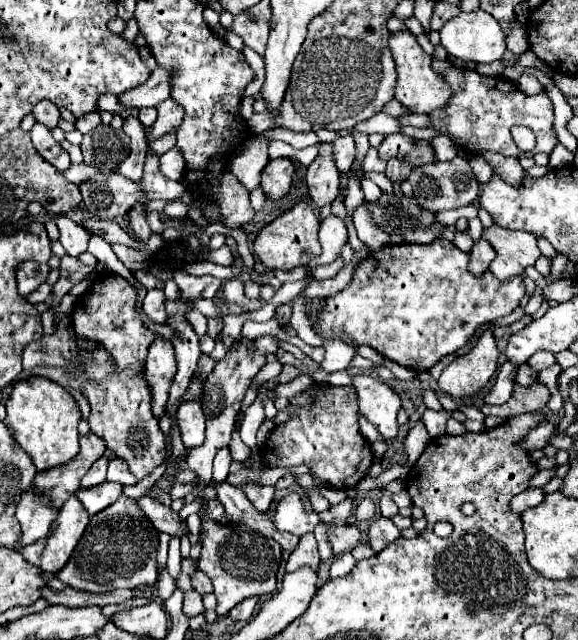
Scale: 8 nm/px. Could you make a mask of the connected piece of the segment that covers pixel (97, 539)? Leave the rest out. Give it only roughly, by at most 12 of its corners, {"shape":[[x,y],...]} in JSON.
{"shape":[[121,495],[55,577],[91,593],[153,585],[157,529]]}

